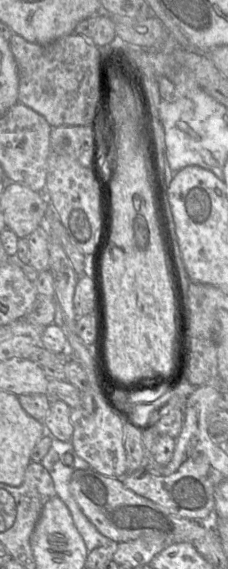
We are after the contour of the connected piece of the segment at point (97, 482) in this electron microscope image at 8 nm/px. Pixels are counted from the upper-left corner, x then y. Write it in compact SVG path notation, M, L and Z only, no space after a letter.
M91 468L75 470L69 489L88 520L102 535L115 543L139 538L162 538L167 543L193 543L207 532L207 522L176 516L166 508L126 488L121 478L108 477Z

